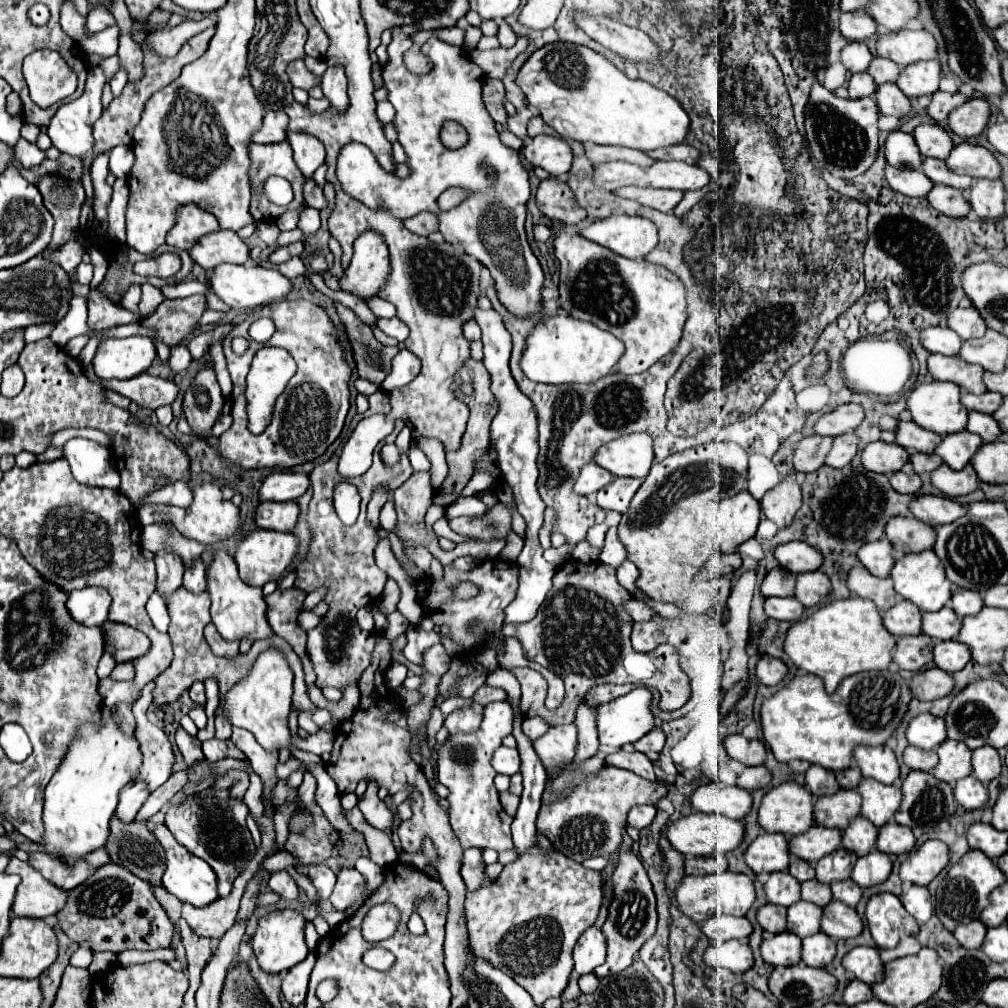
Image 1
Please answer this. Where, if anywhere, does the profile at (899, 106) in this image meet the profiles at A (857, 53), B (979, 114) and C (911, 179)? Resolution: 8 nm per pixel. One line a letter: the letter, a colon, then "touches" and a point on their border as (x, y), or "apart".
A: apart
B: apart
C: apart

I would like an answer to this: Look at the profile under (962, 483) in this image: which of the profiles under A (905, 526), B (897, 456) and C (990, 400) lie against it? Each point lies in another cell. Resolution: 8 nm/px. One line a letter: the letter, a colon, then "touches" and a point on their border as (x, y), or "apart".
A: apart
B: apart
C: apart

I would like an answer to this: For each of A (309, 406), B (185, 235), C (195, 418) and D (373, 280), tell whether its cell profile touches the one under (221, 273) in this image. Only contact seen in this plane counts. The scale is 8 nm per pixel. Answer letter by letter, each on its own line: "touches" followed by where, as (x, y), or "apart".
A: touches (274, 301)
B: apart
C: apart
D: apart

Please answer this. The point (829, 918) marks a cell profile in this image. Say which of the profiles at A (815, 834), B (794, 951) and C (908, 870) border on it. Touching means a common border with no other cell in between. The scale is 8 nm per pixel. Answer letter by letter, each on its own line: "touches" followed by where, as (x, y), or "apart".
A: apart
B: apart
C: apart

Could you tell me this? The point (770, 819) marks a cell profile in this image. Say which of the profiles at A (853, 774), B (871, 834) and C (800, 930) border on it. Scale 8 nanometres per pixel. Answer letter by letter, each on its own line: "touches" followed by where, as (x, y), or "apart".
A: apart
B: apart
C: apart

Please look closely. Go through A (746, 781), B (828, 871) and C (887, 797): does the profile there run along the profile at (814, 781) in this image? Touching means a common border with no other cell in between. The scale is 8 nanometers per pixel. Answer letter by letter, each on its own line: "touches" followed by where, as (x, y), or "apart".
A: apart
B: apart
C: apart

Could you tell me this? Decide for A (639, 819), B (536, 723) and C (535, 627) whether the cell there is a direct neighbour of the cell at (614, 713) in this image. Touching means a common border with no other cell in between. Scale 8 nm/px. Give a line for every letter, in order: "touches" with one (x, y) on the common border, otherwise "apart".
A: apart
B: apart
C: touches (644, 686)

